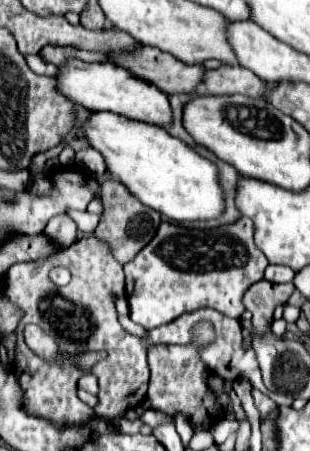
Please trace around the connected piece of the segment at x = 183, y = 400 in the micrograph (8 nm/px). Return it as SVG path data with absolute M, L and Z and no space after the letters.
M200 323L194 327L194 343L192 345L150 345L148 347L148 365L150 365L150 387L148 387L148 399L152 405L160 411L166 411L168 415L174 415L174 411L182 411L190 423L194 425L214 425L218 419L218 409L226 403L226 395L218 395L206 381L206 365L200 361L198 347L208 345L214 339L212 325Z

